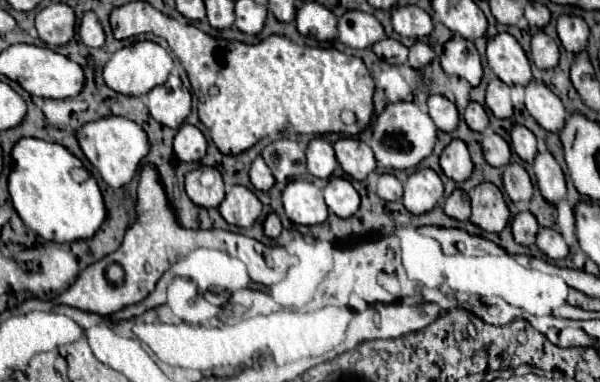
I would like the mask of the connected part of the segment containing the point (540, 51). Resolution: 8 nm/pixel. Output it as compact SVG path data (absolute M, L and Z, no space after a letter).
M537 32L531 40L531 56L537 68L549 70L559 64L559 48L553 38L549 38L545 32Z

